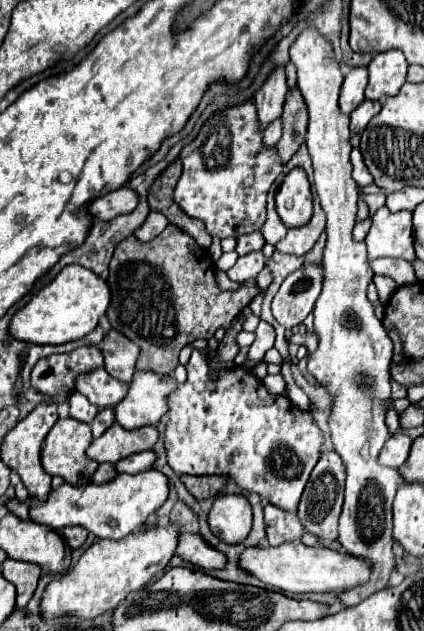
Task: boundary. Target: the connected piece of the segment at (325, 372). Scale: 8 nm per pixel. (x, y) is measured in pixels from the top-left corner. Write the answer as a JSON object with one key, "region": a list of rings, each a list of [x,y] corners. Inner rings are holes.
{"region":[[[307,27],[289,47],[291,61],[297,67],[297,85],[305,97],[307,109],[309,109],[309,129],[307,129],[307,149],[313,161],[313,175],[315,175],[315,187],[317,195],[321,199],[321,207],[327,213],[327,245],[323,251],[323,291],[315,303],[313,315],[315,315],[315,331],[319,335],[319,347],[313,355],[309,355],[307,369],[309,373],[327,387],[329,395],[333,397],[333,409],[329,417],[329,431],[333,437],[335,451],[341,455],[343,463],[347,465],[347,485],[345,485],[345,503],[343,513],[339,519],[339,543],[343,545],[343,553],[349,553],[351,557],[367,561],[371,567],[371,579],[357,589],[341,591],[339,599],[343,607],[355,607],[369,595],[381,591],[387,587],[387,581],[391,573],[395,571],[395,553],[393,553],[393,497],[397,493],[397,487],[401,485],[401,475],[397,469],[379,465],[377,457],[385,445],[385,441],[391,437],[391,433],[385,427],[385,403],[391,403],[391,377],[389,377],[389,365],[393,357],[393,343],[387,337],[387,331],[383,323],[375,317],[375,305],[367,299],[367,285],[373,279],[373,271],[367,263],[367,249],[365,241],[353,239],[353,227],[357,221],[357,199],[359,199],[359,187],[351,177],[351,143],[349,143],[349,115],[339,113],[339,89],[343,83],[343,75],[339,69],[339,61],[335,57],[333,45],[315,29]]]}

